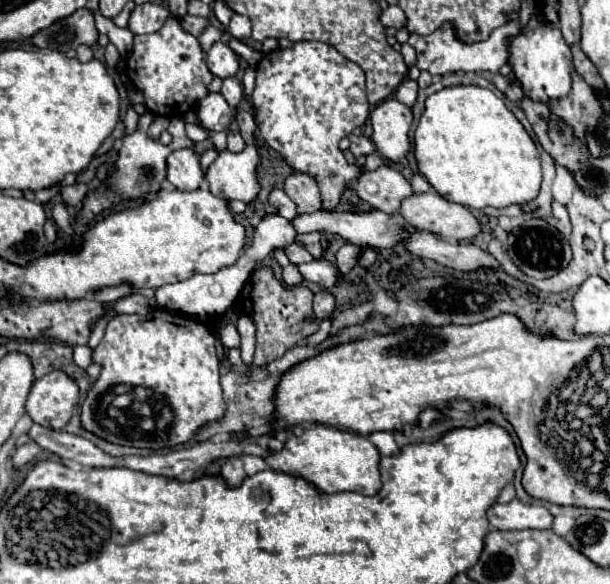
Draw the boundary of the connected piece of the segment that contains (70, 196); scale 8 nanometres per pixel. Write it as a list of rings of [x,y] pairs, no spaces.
[[[75,183],[75,185],[67,185],[67,187],[61,187],[61,199],[65,205],[73,205],[73,207],[79,207],[85,193],[87,193],[87,185],[83,183]]]

